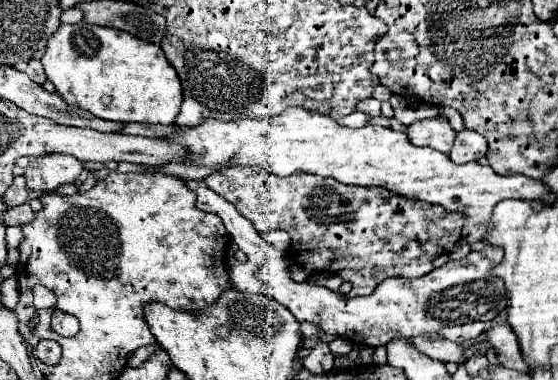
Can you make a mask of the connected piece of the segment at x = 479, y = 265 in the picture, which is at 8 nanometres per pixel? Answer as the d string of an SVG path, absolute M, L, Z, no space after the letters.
M185 181L185 185L197 193L197 207L207 213L215 213L223 219L233 243L249 257L247 263L228 260L227 271L235 289L243 293L257 293L275 299L285 305L299 323L307 321L323 329L327 335L339 335L353 343L381 347L395 337L417 337L425 333L439 333L449 325L465 325L473 321L491 321L503 309L507 309L507 289L503 279L491 275L491 269L503 259L503 249L485 245L479 251L471 251L459 261L449 261L443 267L417 279L385 279L373 295L367 297L343 297L321 285L295 283L289 277L287 265L281 261L281 251L263 241L233 203L211 191L203 181Z

